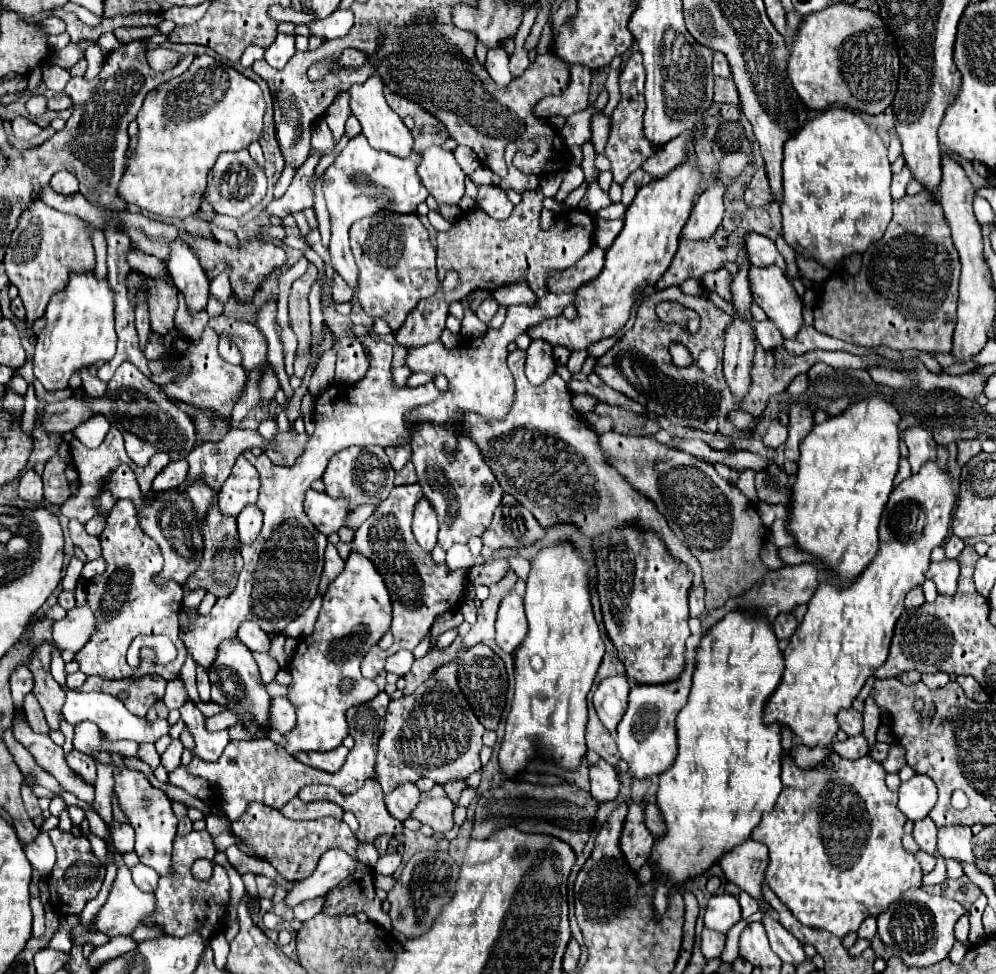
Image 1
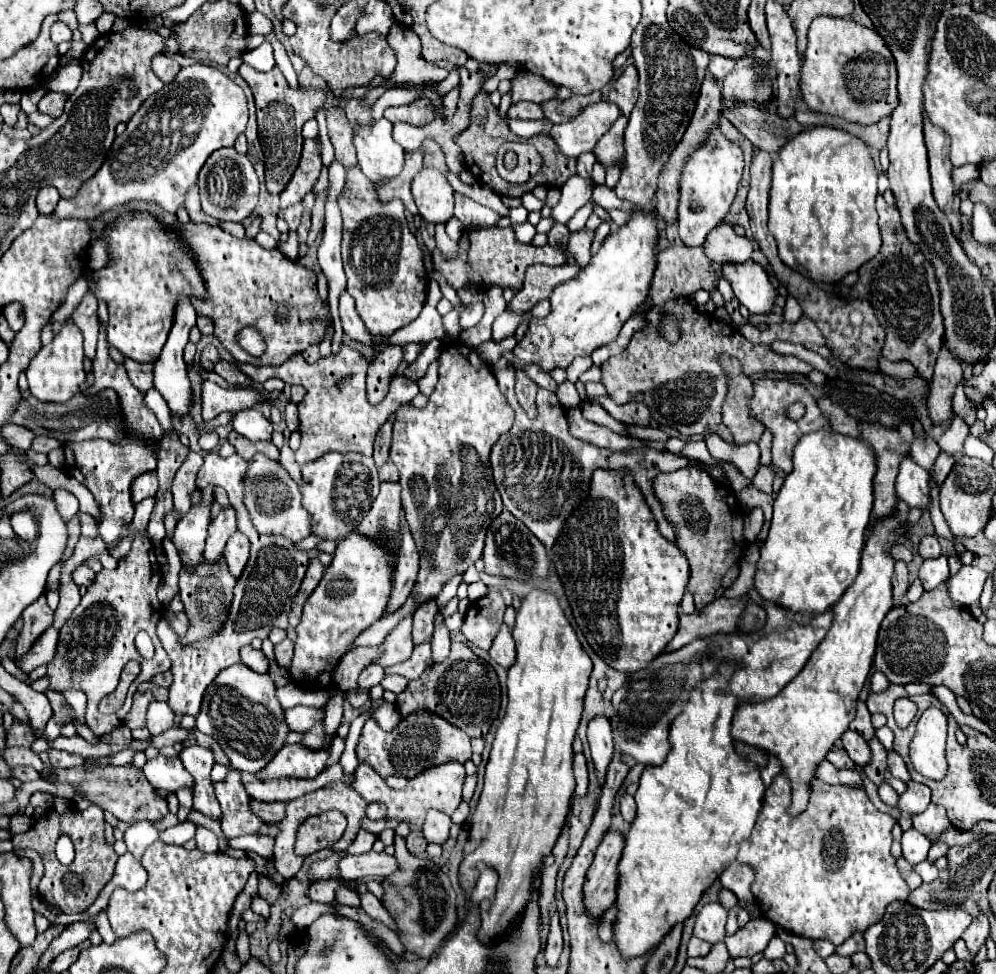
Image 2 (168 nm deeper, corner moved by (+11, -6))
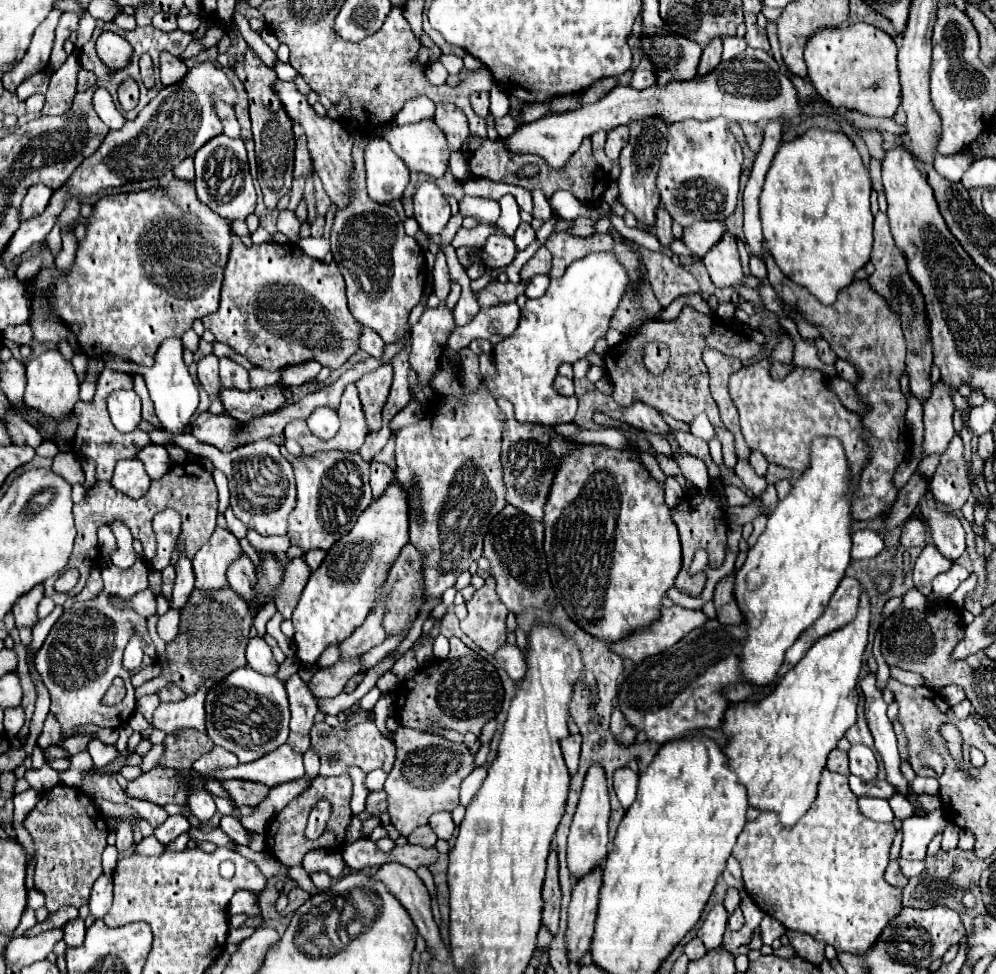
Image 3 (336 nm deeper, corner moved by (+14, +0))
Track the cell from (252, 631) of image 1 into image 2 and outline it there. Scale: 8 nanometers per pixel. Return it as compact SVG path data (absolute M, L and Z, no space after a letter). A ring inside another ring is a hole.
M245 646L241 650L241 662L247 664L255 672L267 672L267 668L269 668L269 662L263 656L263 652L261 650L255 650L253 646Z

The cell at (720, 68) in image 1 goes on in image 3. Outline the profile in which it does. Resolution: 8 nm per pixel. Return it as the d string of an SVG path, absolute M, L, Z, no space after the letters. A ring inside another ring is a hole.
M736 34L724 38L724 54L722 54L722 60L732 60L736 54L744 52L746 48L748 48L746 40L740 38L740 36L736 36Z

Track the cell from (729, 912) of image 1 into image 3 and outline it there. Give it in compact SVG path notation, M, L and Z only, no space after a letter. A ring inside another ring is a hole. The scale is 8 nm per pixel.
M716 904L708 912L702 926L698 928L698 938L704 942L706 950L714 950L714 948L718 948L722 944L726 922L728 922L728 912L724 910L722 904Z

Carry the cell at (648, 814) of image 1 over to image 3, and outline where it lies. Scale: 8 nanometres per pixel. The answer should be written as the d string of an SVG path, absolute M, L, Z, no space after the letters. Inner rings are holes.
M628 766L618 768L614 772L614 790L624 808L628 808L634 802L636 788L638 788L638 772L630 770Z

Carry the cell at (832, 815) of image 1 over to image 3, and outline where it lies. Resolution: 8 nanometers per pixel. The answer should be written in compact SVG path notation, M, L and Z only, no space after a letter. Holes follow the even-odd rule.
M824 770L822 772L822 780L820 780L820 786L818 786L818 796L812 804L812 808L802 816L802 820L794 826L794 828L784 828L780 822L778 822L778 816L774 812L762 812L754 822L748 822L742 830L742 834L738 836L738 842L734 846L734 856L740 860L740 866L742 866L742 878L744 878L744 886L746 886L746 892L748 896L772 918L776 918L784 928L788 930L796 930L796 932L804 932L808 936L812 936L814 940L818 942L824 942L826 946L832 946L836 952L848 952L848 954L858 954L858 956L864 956L872 944L876 944L876 940L880 938L880 932L886 928L886 924L896 916L900 914L902 910L902 890L900 888L894 888L890 886L886 880L884 880L884 870L888 866L888 852L890 852L890 844L896 836L896 830L892 824L882 824L882 822L874 822L870 818L866 818L860 810L858 810L858 798L852 794L850 786L848 786L848 778L842 776L842 774L836 774L836 772L830 772L830 770Z

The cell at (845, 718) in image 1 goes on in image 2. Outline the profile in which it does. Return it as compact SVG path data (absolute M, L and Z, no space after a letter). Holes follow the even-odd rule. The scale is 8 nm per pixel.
M847 730L843 736L841 736L841 742L843 742L843 748L847 750L847 754L851 756L851 760L855 764L861 764L865 766L871 758L871 752L869 752L869 746L867 742L853 730Z

